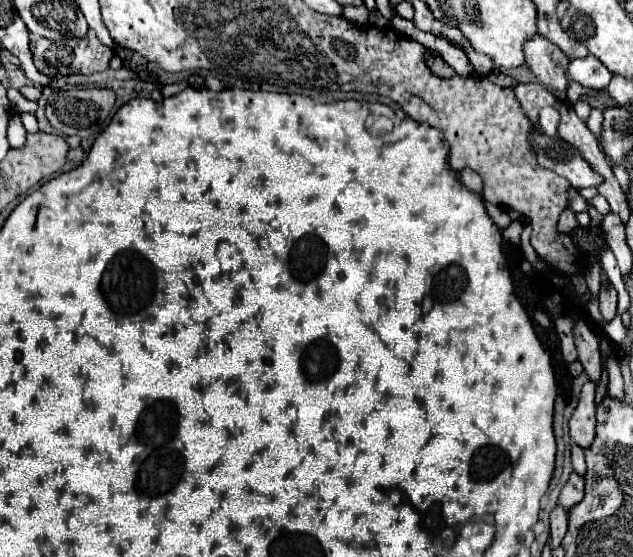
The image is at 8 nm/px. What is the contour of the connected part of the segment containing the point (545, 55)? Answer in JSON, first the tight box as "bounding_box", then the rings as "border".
{"bounding_box":[525,34,569,92],"border":[[[537,34],[525,42],[525,58],[527,66],[543,86],[553,92],[565,92],[569,88],[569,80],[565,76],[569,58],[565,58],[557,44]]]}

